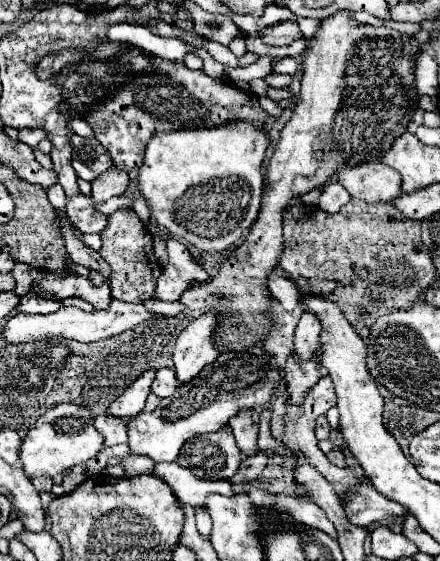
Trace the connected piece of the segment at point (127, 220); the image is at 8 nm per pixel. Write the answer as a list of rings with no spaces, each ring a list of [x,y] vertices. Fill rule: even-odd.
[[[120,207],[112,215],[108,215],[108,225],[100,233],[100,237],[102,237],[100,255],[112,267],[112,279],[108,281],[112,289],[112,297],[122,301],[134,301],[134,303],[144,303],[152,299],[156,281],[162,275],[162,267],[154,255],[152,235],[138,219],[134,209]]]

